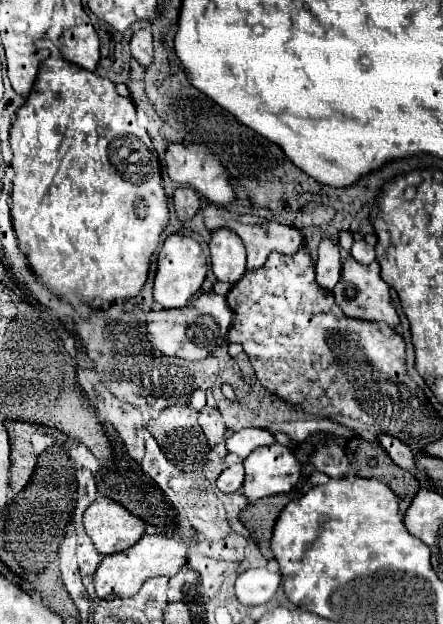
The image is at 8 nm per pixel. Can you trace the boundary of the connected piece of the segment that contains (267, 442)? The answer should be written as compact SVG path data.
M246 428L226 438L226 448L238 454L240 458L246 458L258 446L272 446L272 444L276 444L276 438L272 432L264 428Z

